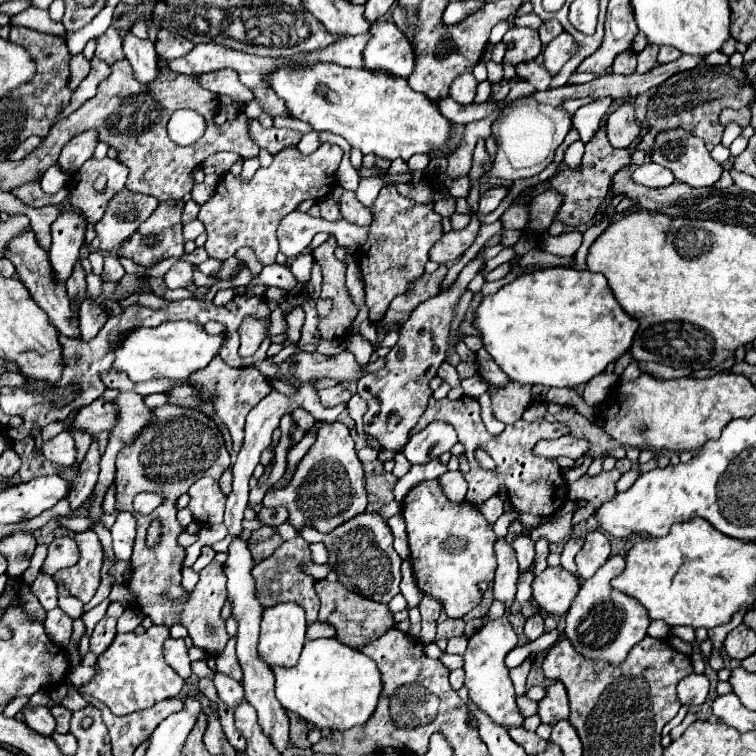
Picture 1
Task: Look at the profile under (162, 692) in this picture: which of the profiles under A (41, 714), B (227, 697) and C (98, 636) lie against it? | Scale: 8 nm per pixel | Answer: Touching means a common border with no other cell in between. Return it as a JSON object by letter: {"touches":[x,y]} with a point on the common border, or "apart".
{"A":"apart","B":"apart","C":{"touches":[108,645]}}

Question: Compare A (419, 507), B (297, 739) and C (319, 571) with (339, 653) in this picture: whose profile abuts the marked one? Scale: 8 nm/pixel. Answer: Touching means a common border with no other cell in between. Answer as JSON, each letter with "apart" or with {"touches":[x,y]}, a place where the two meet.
{"A":"apart","B":{"touches":[294,712]},"C":"apart"}

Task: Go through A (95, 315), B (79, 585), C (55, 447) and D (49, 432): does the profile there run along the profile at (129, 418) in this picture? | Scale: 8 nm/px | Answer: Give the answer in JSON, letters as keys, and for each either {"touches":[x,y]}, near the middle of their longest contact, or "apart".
{"A":"apart","B":{"touches":[101,566]},"C":"apart","D":"apart"}

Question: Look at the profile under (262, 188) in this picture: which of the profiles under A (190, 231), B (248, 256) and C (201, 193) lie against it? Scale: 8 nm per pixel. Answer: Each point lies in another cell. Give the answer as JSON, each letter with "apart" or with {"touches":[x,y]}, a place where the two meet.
{"A":{"touches":[202,223]},"B":{"touches":[254,252]},"C":{"touches":[210,196]}}

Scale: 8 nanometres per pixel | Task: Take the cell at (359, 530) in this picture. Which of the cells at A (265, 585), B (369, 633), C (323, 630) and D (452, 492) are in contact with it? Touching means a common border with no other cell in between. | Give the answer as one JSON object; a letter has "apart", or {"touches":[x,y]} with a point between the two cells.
{"A":{"touches":[305,538]},"B":{"touches":[360,593]},"C":"apart","D":"apart"}

